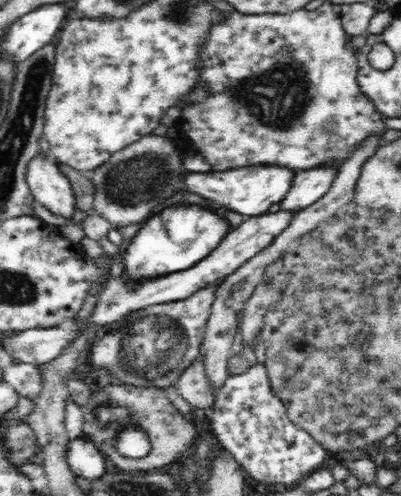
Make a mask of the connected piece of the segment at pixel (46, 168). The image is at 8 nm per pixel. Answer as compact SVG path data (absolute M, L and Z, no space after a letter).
M37 157L30 162L26 181L34 200L58 218L72 218L76 196L70 180L58 169L57 162Z

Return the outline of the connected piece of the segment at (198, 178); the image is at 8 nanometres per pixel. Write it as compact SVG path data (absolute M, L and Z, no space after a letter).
M243 167L226 171L210 171L205 174L189 172L185 178L186 190L212 200L224 210L258 217L268 213L269 207L280 204L289 192L296 173L282 167Z

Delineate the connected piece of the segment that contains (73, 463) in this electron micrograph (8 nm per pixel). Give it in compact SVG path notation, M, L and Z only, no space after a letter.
M84 438L72 439L68 442L66 461L76 476L90 480L102 478L108 472L102 451Z

